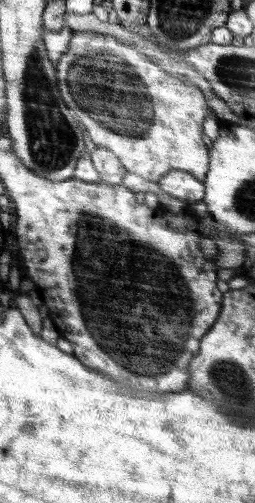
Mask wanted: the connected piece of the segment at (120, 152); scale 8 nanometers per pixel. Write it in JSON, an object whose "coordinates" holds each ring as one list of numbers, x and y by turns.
{"coordinates":[[81,31,71,35,67,50,59,57,57,82,65,105,82,111,81,123,95,146,111,151,127,171,157,182,173,169,179,169,205,181,209,151,203,143,203,121,207,117,221,119,211,111,207,99,191,81,171,76,133,45,126,45,111,35]]}

